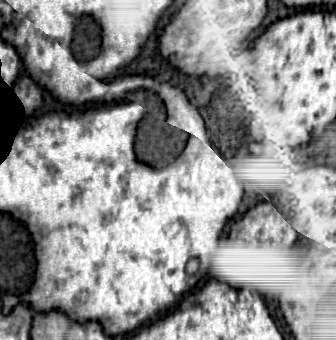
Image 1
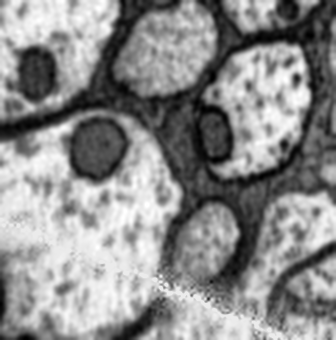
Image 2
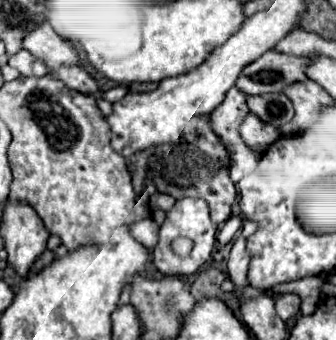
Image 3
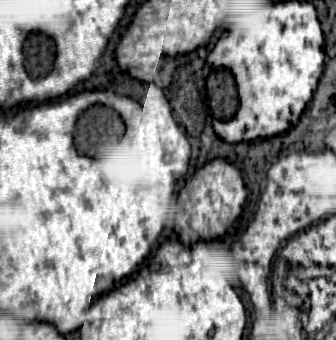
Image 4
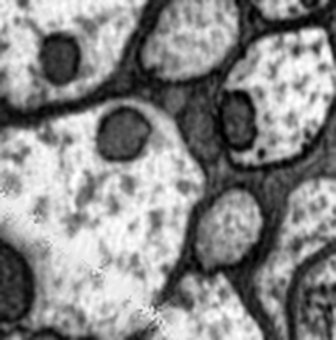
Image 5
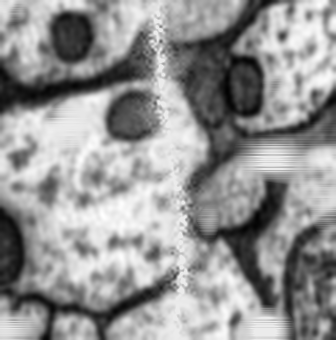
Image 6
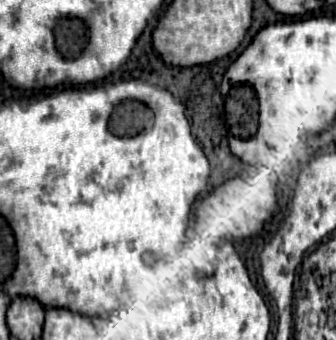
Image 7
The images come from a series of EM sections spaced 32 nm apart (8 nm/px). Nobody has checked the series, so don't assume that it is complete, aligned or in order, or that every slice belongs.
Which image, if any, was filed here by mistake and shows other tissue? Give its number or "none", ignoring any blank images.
3

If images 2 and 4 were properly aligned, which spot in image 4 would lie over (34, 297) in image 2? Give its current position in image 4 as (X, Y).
(15, 273)

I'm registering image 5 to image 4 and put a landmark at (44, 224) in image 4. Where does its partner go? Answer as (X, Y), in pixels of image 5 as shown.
(69, 231)

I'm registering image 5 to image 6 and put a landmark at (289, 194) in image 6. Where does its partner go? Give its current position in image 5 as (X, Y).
(286, 226)

